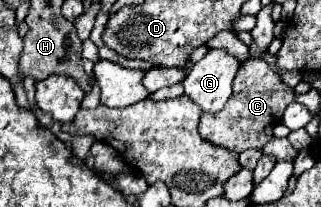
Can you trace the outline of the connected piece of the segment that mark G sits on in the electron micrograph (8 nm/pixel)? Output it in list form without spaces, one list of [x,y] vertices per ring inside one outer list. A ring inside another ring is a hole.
[[[209,49],[207,55],[195,63],[183,81],[185,93],[205,111],[215,113],[231,97],[231,83],[239,69],[239,59],[225,49]]]

